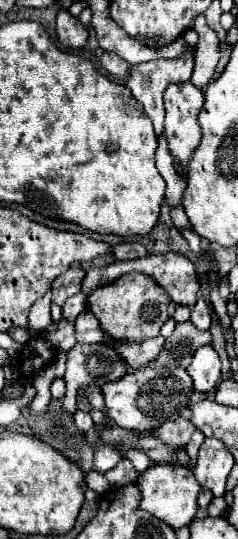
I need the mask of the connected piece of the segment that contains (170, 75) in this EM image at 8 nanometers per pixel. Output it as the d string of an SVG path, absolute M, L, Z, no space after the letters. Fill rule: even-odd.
M190 47L190 51L176 59L156 59L130 65L130 75L126 77L124 85L144 105L144 113L152 119L156 135L160 135L164 125L162 93L170 83L190 81L190 75L194 71L194 53L196 47Z

